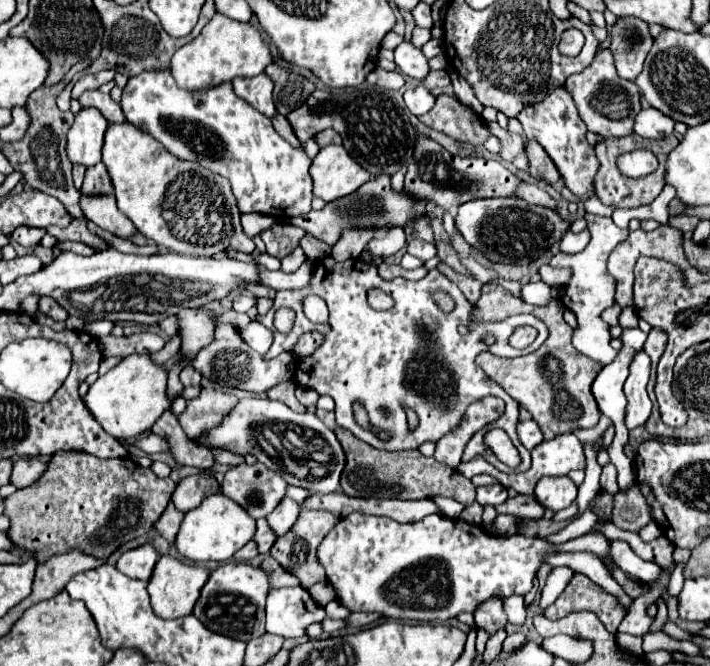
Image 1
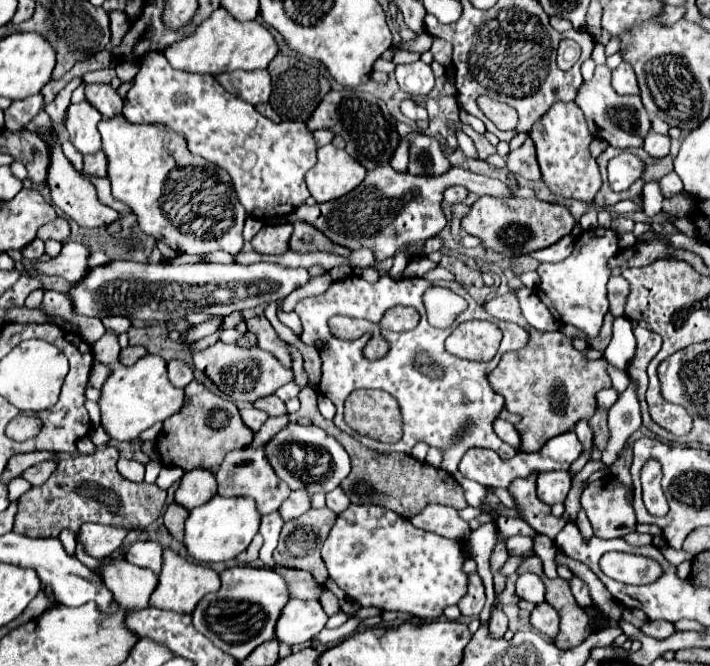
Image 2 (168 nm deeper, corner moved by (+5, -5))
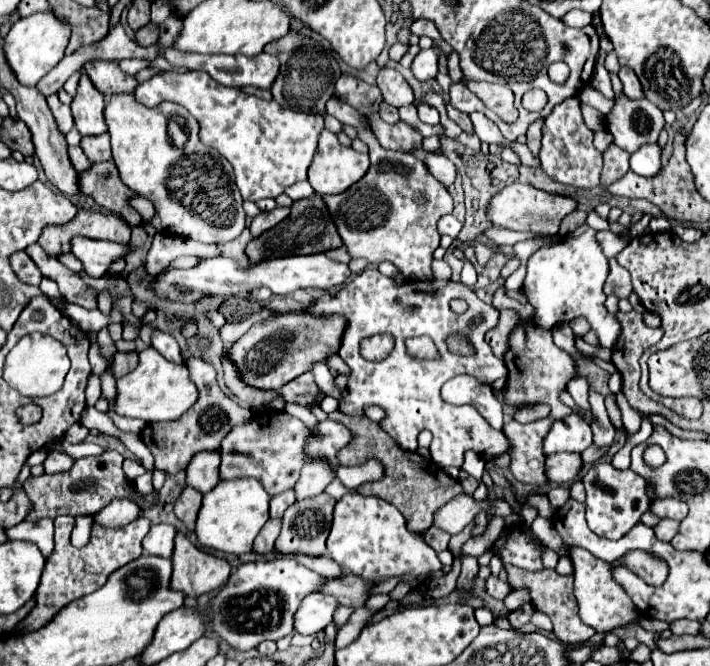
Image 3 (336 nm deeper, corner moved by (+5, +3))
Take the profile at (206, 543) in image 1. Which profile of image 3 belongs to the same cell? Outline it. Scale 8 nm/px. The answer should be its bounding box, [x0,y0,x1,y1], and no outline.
[195,478,269,554]

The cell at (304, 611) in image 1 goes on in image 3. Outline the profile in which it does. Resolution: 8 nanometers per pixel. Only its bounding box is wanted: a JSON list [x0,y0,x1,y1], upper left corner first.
[295,592,337,634]

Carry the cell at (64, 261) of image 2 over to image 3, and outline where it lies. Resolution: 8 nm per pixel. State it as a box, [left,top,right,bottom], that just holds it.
[71,236,129,278]

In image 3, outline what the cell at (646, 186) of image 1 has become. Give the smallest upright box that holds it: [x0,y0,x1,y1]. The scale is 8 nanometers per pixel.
[601,144,629,190]

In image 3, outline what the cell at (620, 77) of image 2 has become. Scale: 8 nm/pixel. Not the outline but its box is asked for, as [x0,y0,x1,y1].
[619,66,643,100]

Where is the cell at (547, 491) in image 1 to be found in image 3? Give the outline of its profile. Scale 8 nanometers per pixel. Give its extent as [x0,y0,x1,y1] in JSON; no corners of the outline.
[545,452,583,484]

